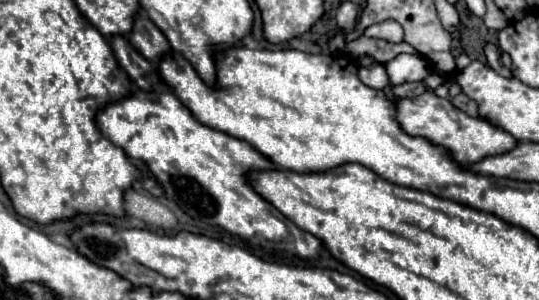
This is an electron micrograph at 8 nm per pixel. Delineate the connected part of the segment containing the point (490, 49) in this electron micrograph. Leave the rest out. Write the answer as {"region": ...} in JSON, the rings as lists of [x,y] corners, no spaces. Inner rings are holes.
{"region":[[[487,44],[487,46],[485,46],[485,54],[487,54],[487,62],[489,62],[489,66],[491,66],[497,74],[501,74],[501,76],[505,76],[505,78],[511,78],[509,68],[505,68],[505,66],[501,64],[499,48],[497,48],[495,44]]]}

